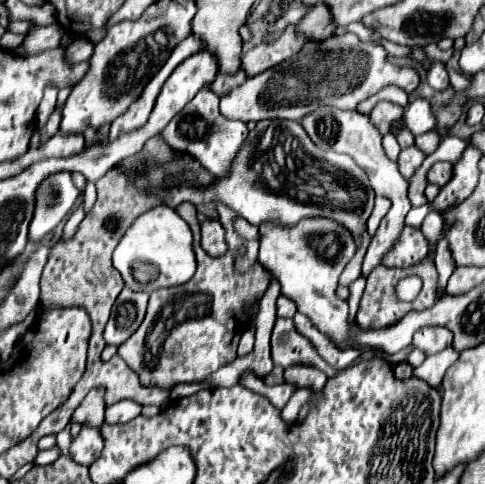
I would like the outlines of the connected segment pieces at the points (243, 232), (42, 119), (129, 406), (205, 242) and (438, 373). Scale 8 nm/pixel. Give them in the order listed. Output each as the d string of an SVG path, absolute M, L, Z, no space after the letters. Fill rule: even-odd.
M237 218L237 222L233 222L235 232L245 238L245 240L261 240L261 234L257 234L257 226L253 226L251 222L247 222L245 218Z
M46 88L44 96L36 112L38 126L44 125L56 107L58 89Z
M121 400L117 404L107 406L105 411L105 423L123 424L139 416L139 404L133 400Z
M205 220L201 224L201 248L205 248L211 256L221 256L227 252L225 230L219 220Z
M449 346L449 348L445 348L443 352L429 356L421 366L417 366L417 368L413 370L413 376L417 376L417 378L421 376L421 378L425 378L425 382L431 382L431 386L439 386L441 380L443 380L445 370L447 370L457 358L459 358L459 350L455 350L453 346Z

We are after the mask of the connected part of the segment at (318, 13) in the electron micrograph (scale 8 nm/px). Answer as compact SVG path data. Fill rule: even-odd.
M317 2L307 16L297 24L297 30L313 40L325 40L329 38L337 26L333 26L333 22L329 22L329 8L321 6L321 2Z

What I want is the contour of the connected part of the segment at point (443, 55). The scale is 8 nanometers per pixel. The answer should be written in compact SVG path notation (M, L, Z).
M429 44L429 46L423 46L421 50L423 50L423 52L425 52L425 54L431 58L431 60L441 60L441 62L447 62L454 52L453 47L446 51L439 50L439 48L437 48L437 44Z

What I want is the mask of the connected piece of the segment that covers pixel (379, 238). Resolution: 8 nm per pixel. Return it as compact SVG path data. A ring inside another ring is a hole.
M319 106L317 110L313 110L313 114L307 114L301 120L301 124L303 124L305 132L309 134L309 138L319 148L351 156L357 162L357 166L361 166L367 172L371 188L375 190L375 194L387 196L393 202L391 210L381 220L377 232L371 238L371 244L367 248L367 254L363 260L363 274L369 274L377 264L381 264L383 254L395 244L395 240L399 238L399 232L403 230L401 226L405 226L405 214L411 208L409 198L407 198L407 180L399 174L397 162L393 162L385 156L383 146L381 146L383 134L377 132L377 126L373 126L373 122L369 122L369 114L359 114L357 110L337 110L335 106Z

